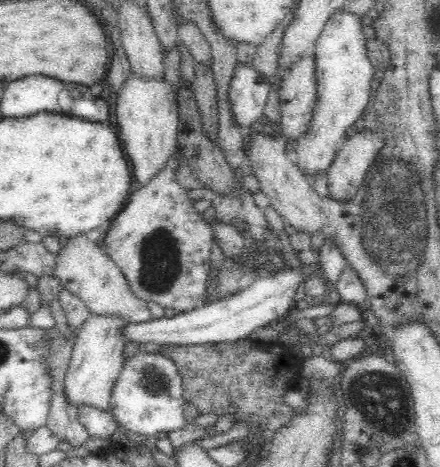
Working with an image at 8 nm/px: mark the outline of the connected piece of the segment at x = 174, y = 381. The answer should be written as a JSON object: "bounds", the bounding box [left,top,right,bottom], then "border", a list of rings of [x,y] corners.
{"bounds":[110,352,186,436],"border":[[[136,352],[133,357],[125,358],[117,383],[110,399],[110,412],[116,419],[120,430],[155,436],[186,426],[183,406],[183,376],[177,364],[167,356],[154,353]]]}

